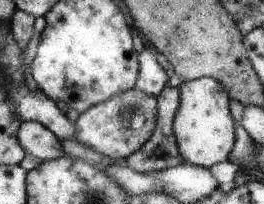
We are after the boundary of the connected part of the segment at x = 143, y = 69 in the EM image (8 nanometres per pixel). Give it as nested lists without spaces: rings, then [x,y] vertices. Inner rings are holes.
[[[150,46],[140,51],[140,76],[135,88],[158,98],[158,94],[167,85],[171,72],[163,60],[152,52]]]

